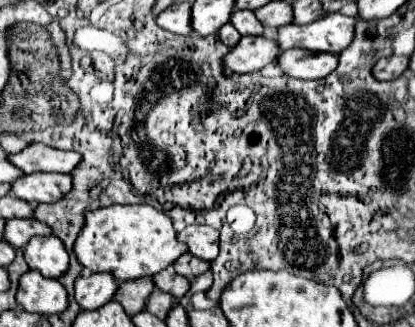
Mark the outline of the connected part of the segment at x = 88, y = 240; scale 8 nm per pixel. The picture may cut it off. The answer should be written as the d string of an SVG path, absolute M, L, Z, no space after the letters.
M107 206L85 214L83 230L75 240L75 256L83 268L91 272L109 272L119 282L135 278L151 278L173 264L185 250L175 238L175 228L169 216L153 206Z

